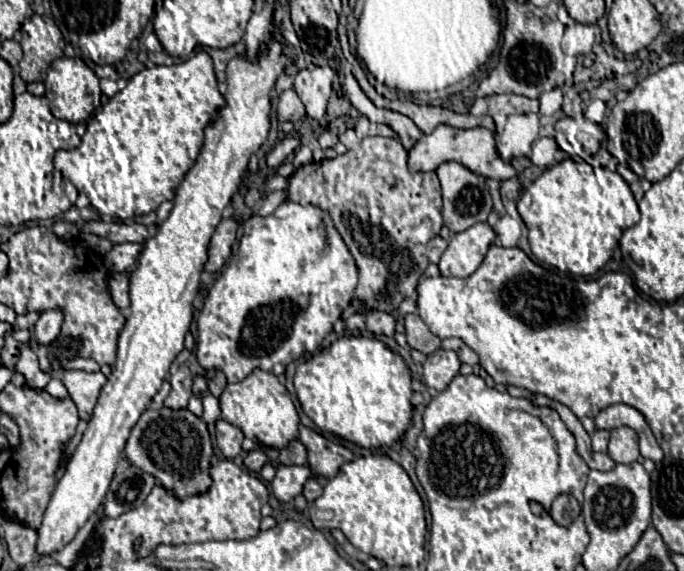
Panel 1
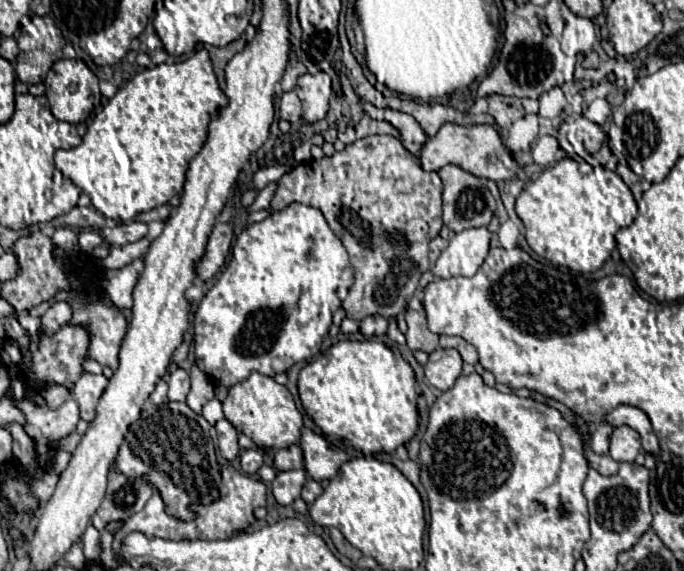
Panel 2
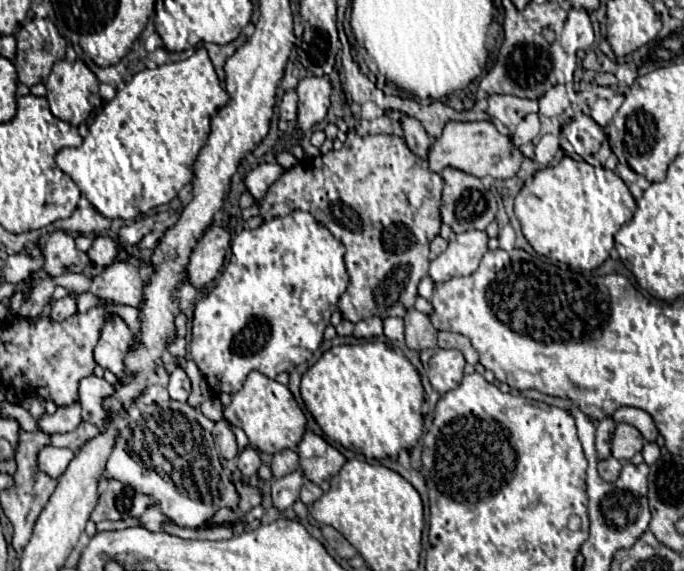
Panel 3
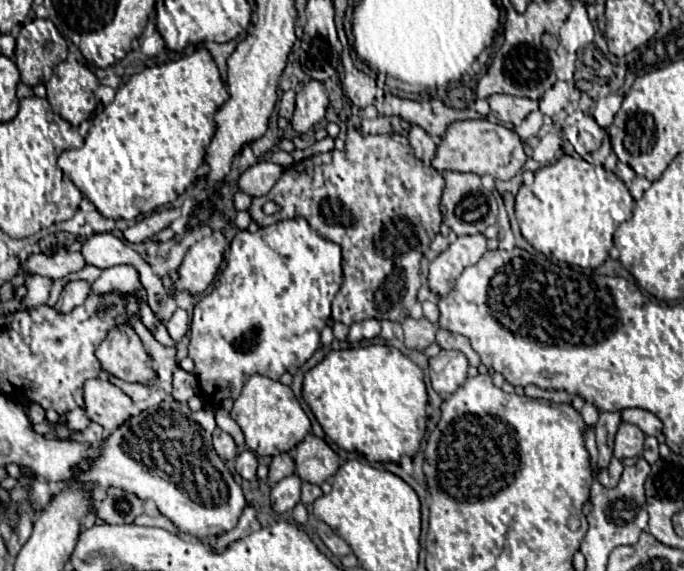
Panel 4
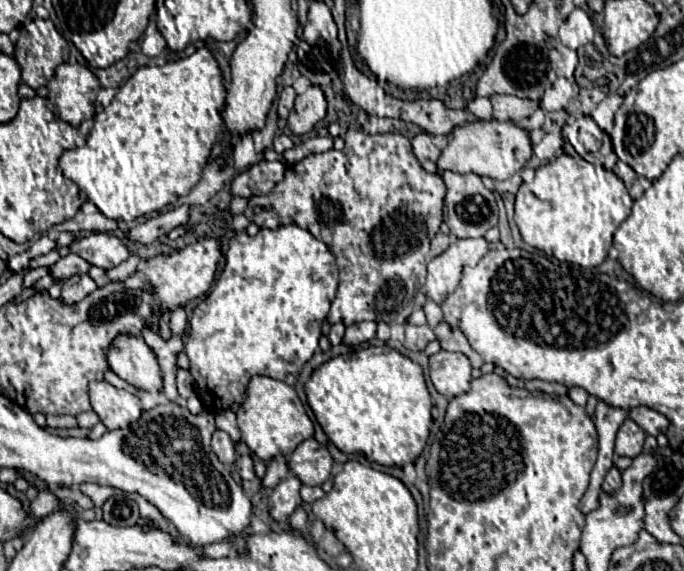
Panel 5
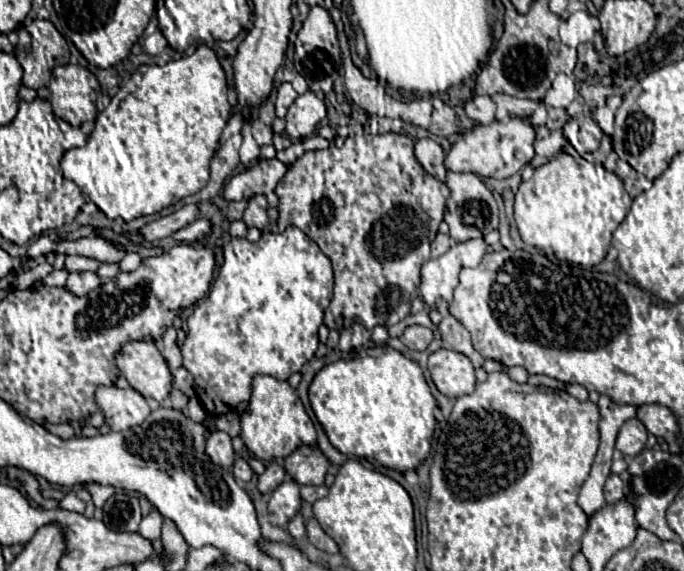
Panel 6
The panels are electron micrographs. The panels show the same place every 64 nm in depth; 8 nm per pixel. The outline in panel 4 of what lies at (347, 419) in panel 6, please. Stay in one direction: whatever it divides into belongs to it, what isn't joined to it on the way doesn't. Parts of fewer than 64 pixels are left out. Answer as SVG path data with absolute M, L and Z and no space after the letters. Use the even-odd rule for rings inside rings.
M386 344L353 346L350 350L332 350L304 376L304 400L320 422L324 434L332 438L346 452L360 452L368 462L400 462L400 458L414 456L426 434L426 406L428 394L422 370L400 350Z

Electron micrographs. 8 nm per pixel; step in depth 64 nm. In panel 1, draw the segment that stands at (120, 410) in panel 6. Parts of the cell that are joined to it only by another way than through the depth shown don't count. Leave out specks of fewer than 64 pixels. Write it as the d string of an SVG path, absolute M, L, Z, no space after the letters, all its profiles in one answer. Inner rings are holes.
M60 370L54 376L64 382L64 386L70 392L70 398L78 406L80 418L88 422L92 416L92 408L98 400L98 394L102 386L106 384L106 376L102 372L90 374L90 372L80 372L80 370L70 370L70 372Z

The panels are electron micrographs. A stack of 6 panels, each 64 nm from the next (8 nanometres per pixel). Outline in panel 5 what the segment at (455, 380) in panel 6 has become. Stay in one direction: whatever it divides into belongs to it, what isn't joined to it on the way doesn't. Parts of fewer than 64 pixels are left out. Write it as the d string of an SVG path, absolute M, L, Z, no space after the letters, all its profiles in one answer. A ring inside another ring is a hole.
M440 350L438 354L430 356L430 380L446 398L468 392L472 380L470 372L470 360L464 354Z

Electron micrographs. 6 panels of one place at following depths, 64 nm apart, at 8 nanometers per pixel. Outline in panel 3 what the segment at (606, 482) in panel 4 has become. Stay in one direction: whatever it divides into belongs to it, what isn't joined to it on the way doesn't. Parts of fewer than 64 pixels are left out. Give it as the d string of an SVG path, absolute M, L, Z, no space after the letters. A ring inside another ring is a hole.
M608 458L608 460L598 462L598 472L604 482L614 482L620 476L620 470L622 470L622 464L616 458Z

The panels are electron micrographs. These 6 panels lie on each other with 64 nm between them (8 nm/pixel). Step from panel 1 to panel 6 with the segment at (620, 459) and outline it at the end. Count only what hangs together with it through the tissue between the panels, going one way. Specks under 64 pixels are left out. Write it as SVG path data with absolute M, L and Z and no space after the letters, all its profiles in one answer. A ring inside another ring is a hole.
M630 418L630 420L624 422L624 426L618 432L616 448L624 456L632 458L632 456L636 456L636 454L640 454L644 450L646 438L648 438L648 430L644 428L644 424L638 418Z

